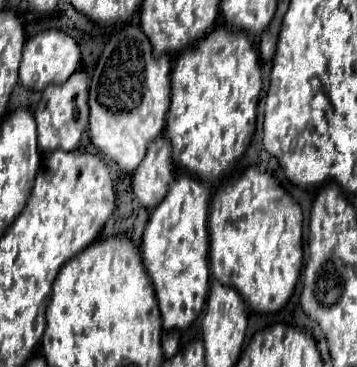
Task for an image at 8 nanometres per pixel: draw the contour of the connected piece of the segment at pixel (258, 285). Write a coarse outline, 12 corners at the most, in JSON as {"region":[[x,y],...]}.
{"region":[[249,167],[213,197],[213,277],[277,313],[301,275],[301,207]]}

